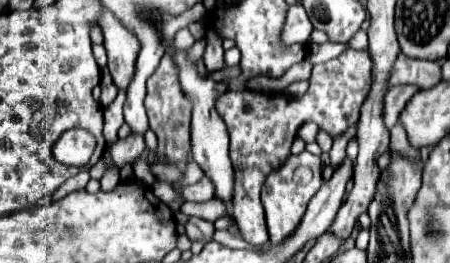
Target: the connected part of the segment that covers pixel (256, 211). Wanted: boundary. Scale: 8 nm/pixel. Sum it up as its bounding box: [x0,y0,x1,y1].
[215,49,371,247]

